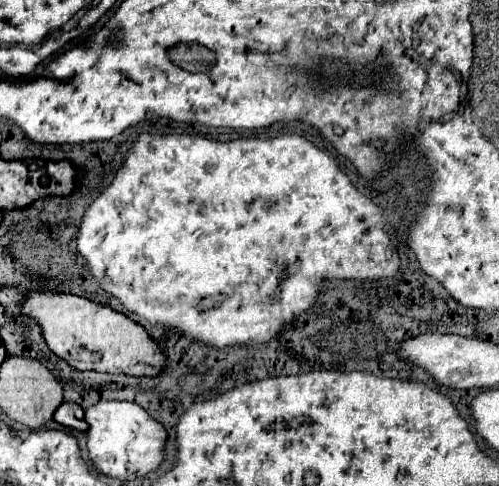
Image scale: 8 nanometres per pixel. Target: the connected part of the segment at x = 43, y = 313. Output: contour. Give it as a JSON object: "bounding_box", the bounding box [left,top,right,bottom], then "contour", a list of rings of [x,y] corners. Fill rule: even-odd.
{"bounding_box":[20,289,164,377],"contour":[[[32,289],[24,293],[20,315],[38,321],[50,351],[80,371],[92,369],[140,377],[158,375],[158,371],[164,367],[164,355],[144,327],[134,323],[124,313],[92,303],[84,297]]]}

